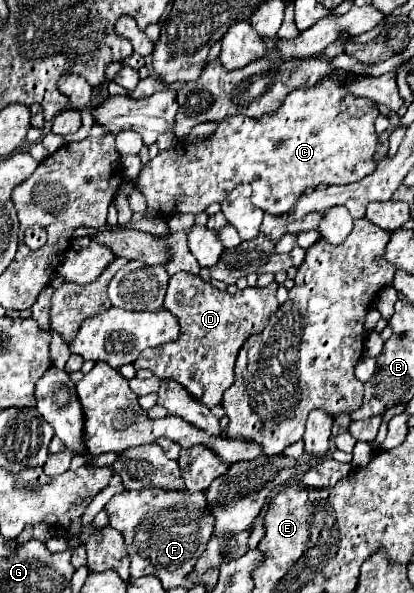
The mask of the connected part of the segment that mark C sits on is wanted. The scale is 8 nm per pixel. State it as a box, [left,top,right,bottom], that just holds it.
[136,71,380,215]

